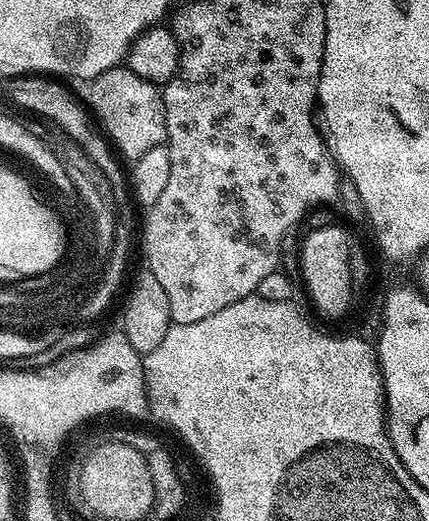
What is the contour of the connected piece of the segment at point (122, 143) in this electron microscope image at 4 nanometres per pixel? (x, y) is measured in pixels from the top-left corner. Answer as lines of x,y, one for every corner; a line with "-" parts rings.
121,66
98,74
87,88
86,104
91,115
124,160
126,158
128,162
135,162
142,154
146,154
146,150
154,150
154,146
167,141
164,97
157,85
146,82
146,78
138,78
138,74
134,74
126,66

